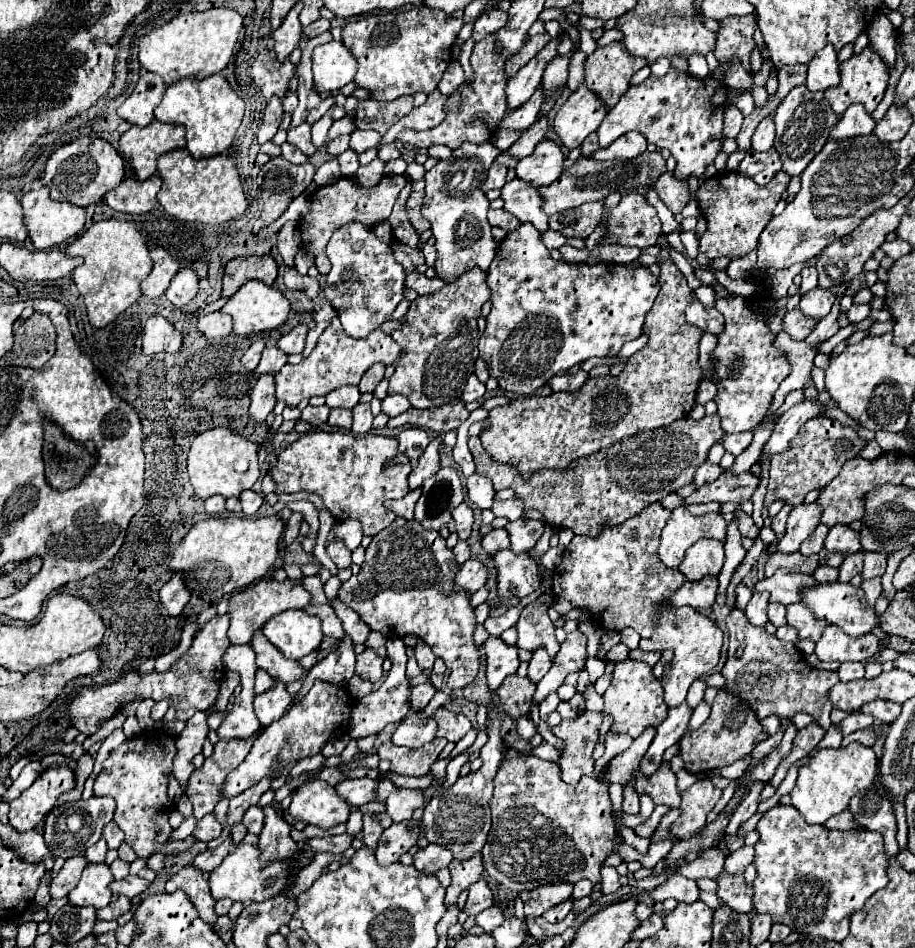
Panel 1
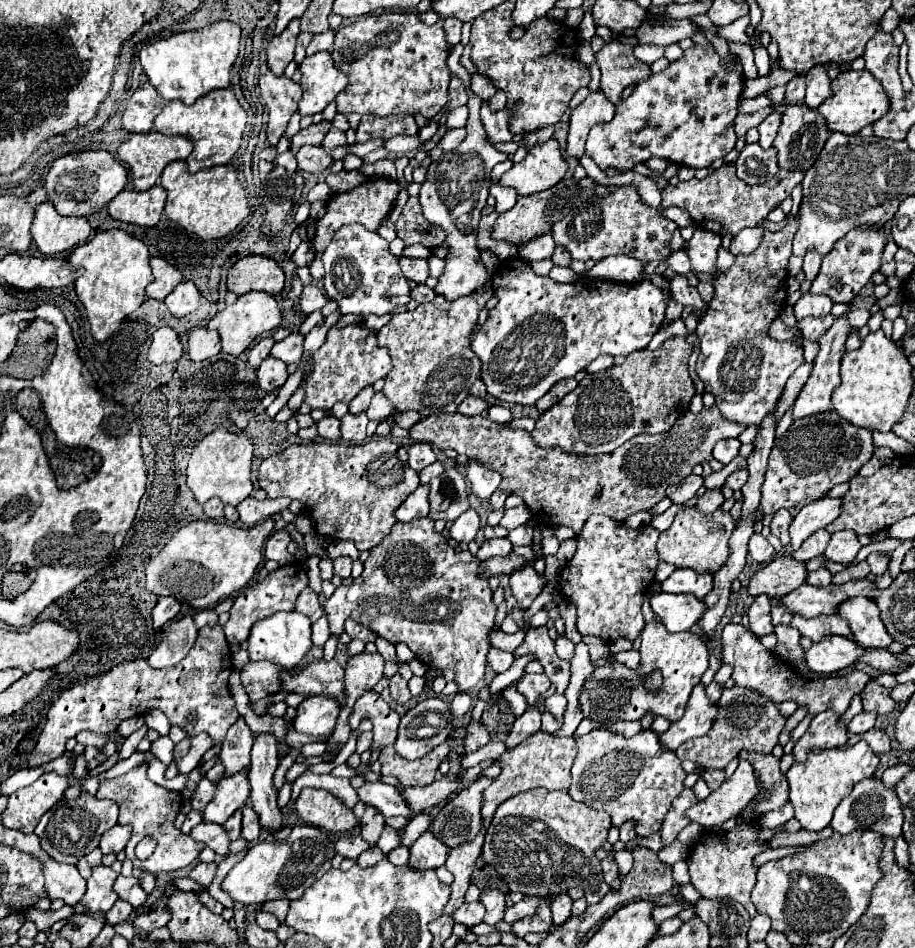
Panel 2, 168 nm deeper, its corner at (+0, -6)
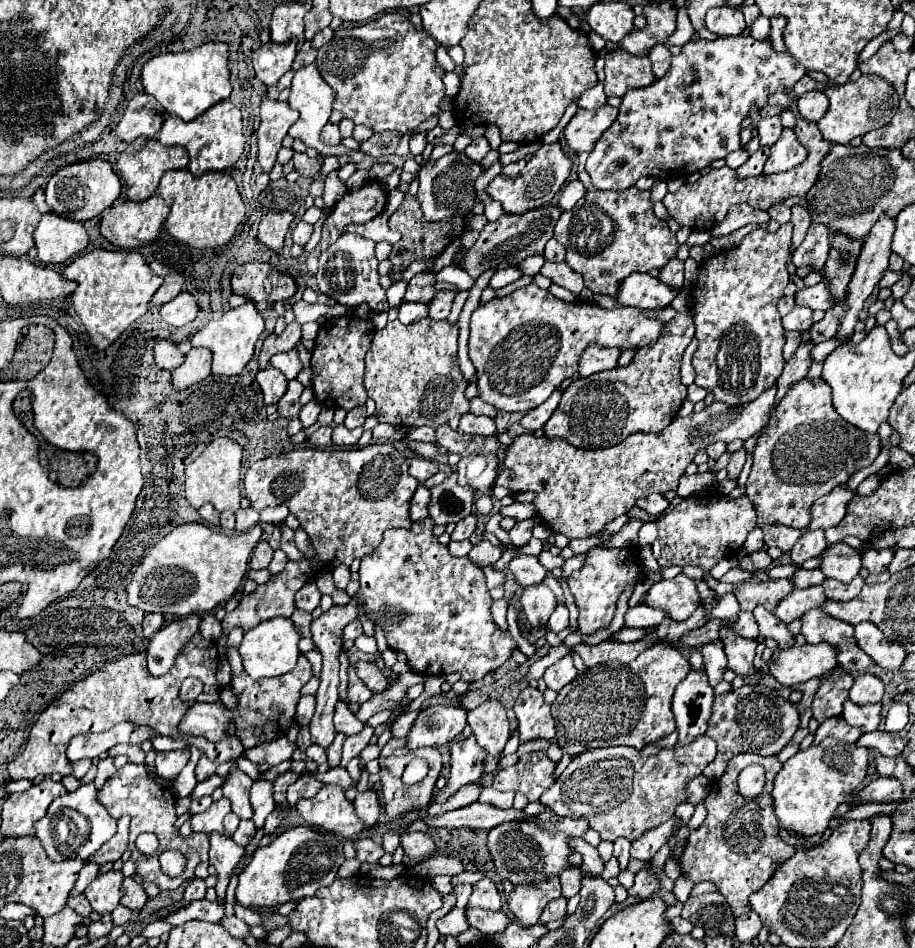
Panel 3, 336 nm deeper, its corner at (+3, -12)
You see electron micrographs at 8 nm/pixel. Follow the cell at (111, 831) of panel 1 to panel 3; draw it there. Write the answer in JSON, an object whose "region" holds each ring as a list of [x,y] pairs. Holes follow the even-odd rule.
{"region":[[[122,815],[118,819],[118,831],[112,839],[108,839],[98,851],[96,855],[90,857],[90,861],[98,863],[98,865],[104,865],[106,861],[116,861],[122,857],[122,853],[126,851],[126,845],[128,845],[128,829],[130,829],[130,817],[128,815]]]}

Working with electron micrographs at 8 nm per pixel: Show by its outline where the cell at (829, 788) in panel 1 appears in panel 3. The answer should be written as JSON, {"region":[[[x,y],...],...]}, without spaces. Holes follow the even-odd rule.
{"region":[[[828,737],[818,745],[790,757],[774,779],[774,811],[780,825],[800,835],[822,835],[840,803],[844,803],[866,779],[868,749]]]}

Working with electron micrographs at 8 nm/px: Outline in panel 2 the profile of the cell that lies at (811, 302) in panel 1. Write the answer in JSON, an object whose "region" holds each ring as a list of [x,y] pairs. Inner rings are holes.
{"region":[[[805,293],[797,303],[795,303],[795,317],[797,321],[805,319],[805,317],[817,317],[817,315],[827,315],[831,311],[833,303],[829,297],[825,295],[813,295],[813,293]]]}

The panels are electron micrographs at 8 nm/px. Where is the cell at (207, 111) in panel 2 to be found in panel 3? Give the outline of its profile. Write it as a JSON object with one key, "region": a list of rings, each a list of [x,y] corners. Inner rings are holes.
{"region":[[[220,101],[212,105],[208,111],[198,115],[192,121],[182,121],[174,115],[168,115],[160,129],[160,143],[164,145],[180,145],[188,151],[190,163],[188,171],[192,175],[202,175],[202,171],[224,171],[230,169],[244,151],[244,125],[240,109],[230,101]]]}

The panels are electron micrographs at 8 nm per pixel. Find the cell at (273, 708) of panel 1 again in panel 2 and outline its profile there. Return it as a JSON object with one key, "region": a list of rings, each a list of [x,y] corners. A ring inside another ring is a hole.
{"region":[[[259,733],[251,749],[251,807],[259,815],[263,827],[275,833],[281,827],[281,811],[277,807],[277,791],[273,789],[273,773],[279,765],[277,741],[271,733]]]}

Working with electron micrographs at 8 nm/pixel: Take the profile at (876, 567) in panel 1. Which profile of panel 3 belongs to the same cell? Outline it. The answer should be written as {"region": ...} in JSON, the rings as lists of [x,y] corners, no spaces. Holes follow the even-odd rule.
{"region":[[[868,549],[862,553],[862,567],[868,569],[868,573],[884,573],[892,557],[894,557],[894,549],[882,549],[882,551]]]}

